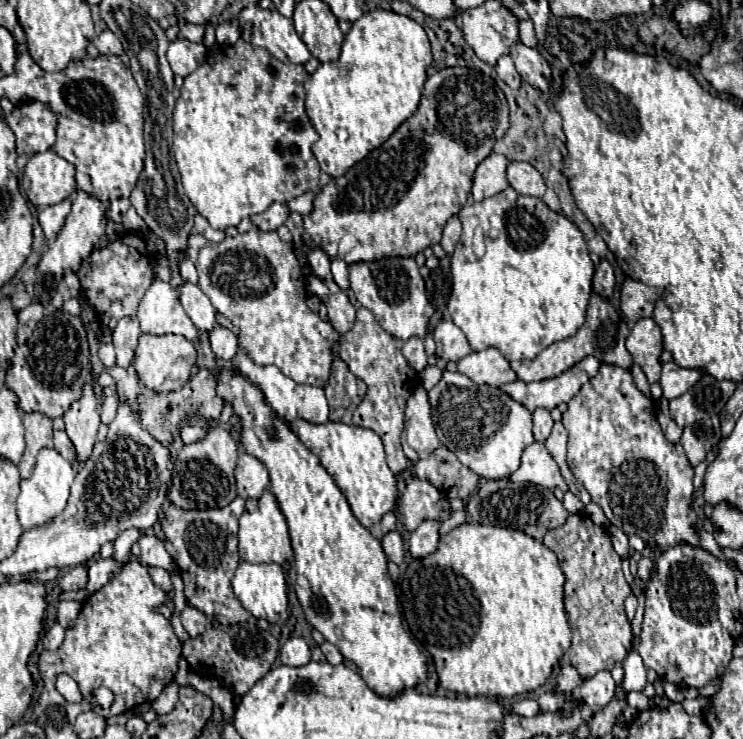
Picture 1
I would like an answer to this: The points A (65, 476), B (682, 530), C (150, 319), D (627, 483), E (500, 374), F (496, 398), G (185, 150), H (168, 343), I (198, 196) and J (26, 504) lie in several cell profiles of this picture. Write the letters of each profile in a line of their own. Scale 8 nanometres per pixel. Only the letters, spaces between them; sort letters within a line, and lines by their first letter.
A J
B D
C
E
F
G I
H

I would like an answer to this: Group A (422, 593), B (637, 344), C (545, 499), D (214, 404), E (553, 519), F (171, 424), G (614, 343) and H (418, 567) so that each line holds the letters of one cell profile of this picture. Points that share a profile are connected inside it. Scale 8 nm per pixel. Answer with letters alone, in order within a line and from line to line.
A H
B
C E
D F
G

